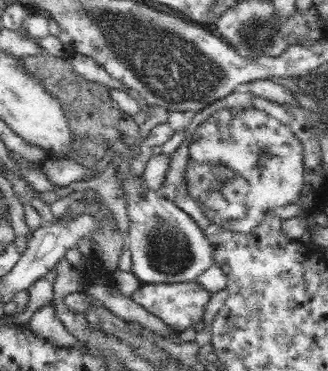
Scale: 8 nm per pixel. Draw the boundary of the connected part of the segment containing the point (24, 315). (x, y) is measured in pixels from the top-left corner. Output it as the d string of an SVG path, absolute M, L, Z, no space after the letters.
M50 269L50 272L48 272L46 276L38 278L30 288L26 289L27 303L24 312L8 315L8 318L12 318L14 322L20 322L20 324L32 322L35 312L40 310L43 306L52 303L55 280L56 277L54 276L52 269Z

